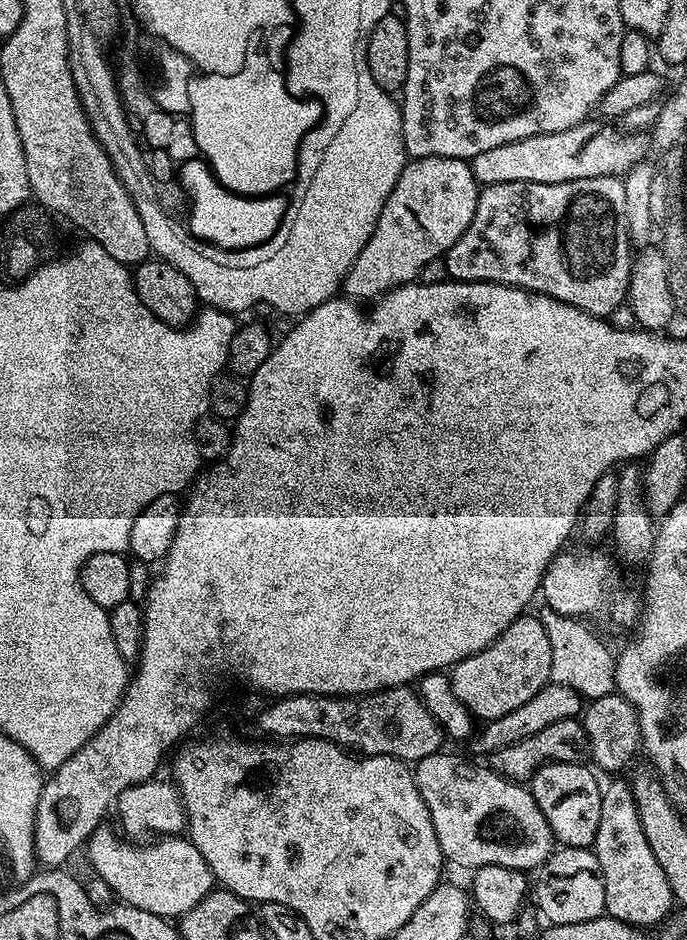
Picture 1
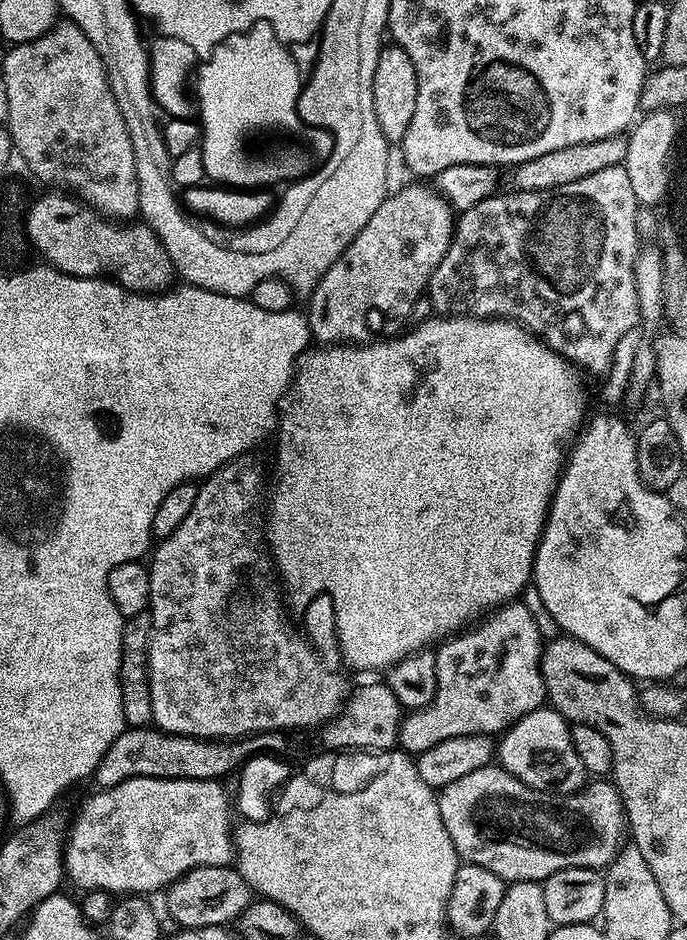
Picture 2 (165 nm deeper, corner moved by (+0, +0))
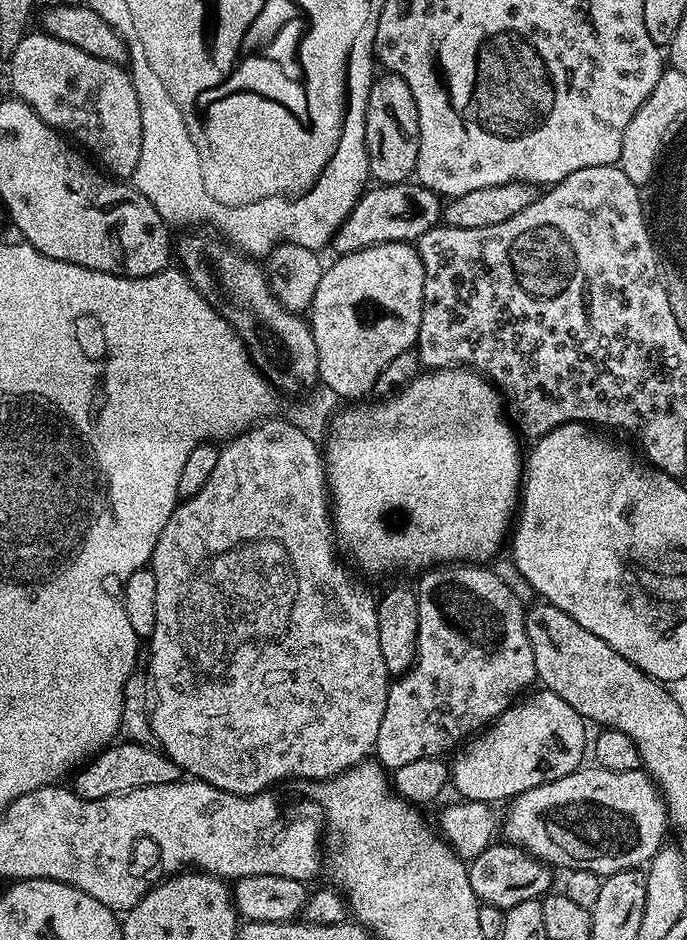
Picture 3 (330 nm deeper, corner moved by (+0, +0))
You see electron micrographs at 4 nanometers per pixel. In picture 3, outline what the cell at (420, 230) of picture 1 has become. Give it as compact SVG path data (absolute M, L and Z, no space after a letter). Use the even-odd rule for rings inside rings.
M408 242L375 244L335 258L337 260L324 269L310 309L314 346L318 346L318 380L321 385L334 390L339 398L356 402L375 389L380 372L398 354L415 349L424 309L424 267L415 247Z

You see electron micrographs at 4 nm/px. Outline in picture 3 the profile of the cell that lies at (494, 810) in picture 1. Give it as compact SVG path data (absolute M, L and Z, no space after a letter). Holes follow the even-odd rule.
M581 766L554 782L531 788L515 797L507 805L508 817L505 815L502 820L503 835L508 835L505 836L507 843L537 856L543 864L556 870L590 870L603 878L627 868L643 869L660 851L665 843L664 835L670 832L668 808L655 780L643 770L619 772L599 766L588 767Z

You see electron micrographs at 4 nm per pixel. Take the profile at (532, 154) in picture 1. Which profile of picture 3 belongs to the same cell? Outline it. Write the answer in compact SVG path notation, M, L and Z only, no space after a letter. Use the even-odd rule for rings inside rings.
M415 182L372 186L361 196L354 210L350 210L346 222L338 226L331 247L343 254L386 242L415 242L426 230L437 227L441 220L442 197L426 186Z

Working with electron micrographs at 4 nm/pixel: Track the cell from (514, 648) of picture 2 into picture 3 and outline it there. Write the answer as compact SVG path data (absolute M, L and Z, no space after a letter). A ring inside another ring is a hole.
M476 562L442 564L427 569L420 578L421 580L417 584L414 584L416 605L418 606L416 660L412 664L412 669L409 672L405 672L403 676L393 679L389 683L388 697L386 698L386 714L382 714L382 726L378 726L378 738L376 739L374 756L375 759L379 760L380 765L385 770L395 770L398 766L406 766L409 762L415 762L417 758L422 758L423 756L443 757L445 755L444 751L447 748L453 747L452 749L455 749L457 745L467 741L473 734L479 733L481 730L487 728L511 704L516 703L521 694L527 693L537 683L536 667L534 666L534 650L530 646L530 638L526 634L526 626L524 625L525 605L520 604L518 598L510 592L510 586L506 586L501 579L494 576L491 567L481 566Z

